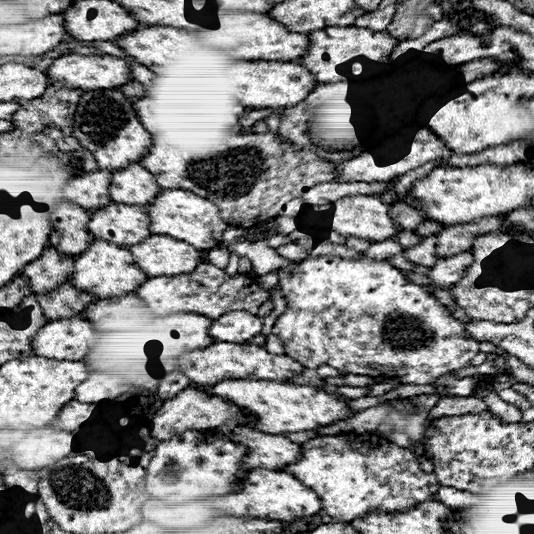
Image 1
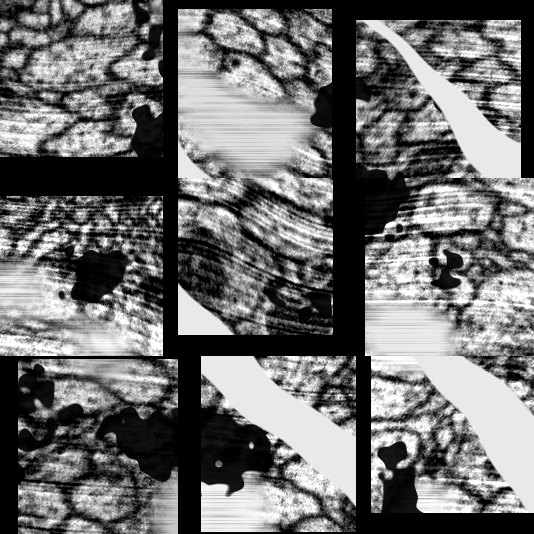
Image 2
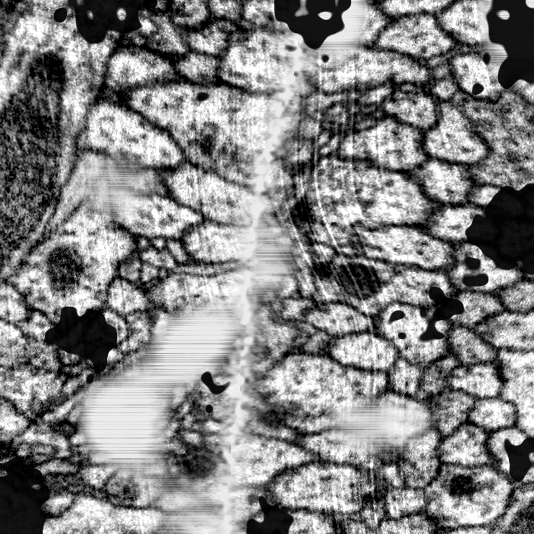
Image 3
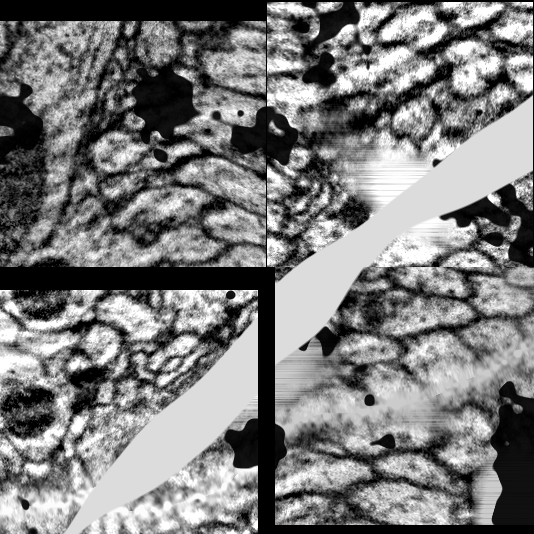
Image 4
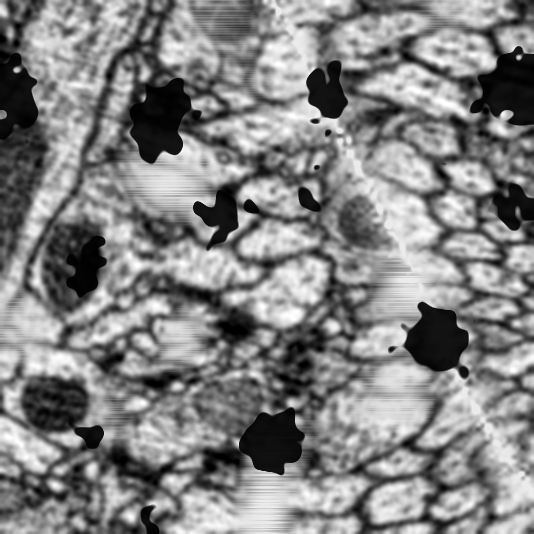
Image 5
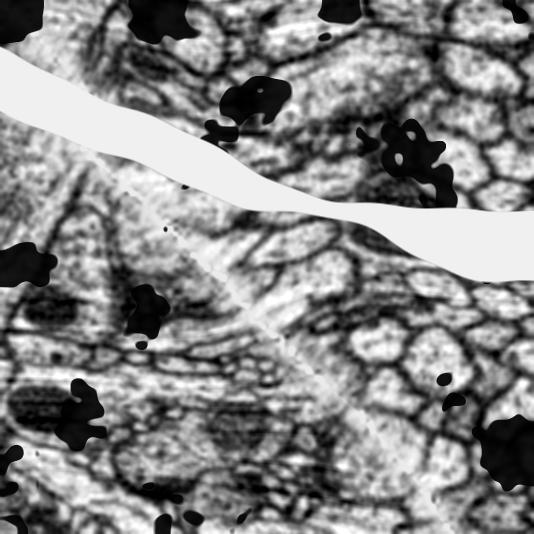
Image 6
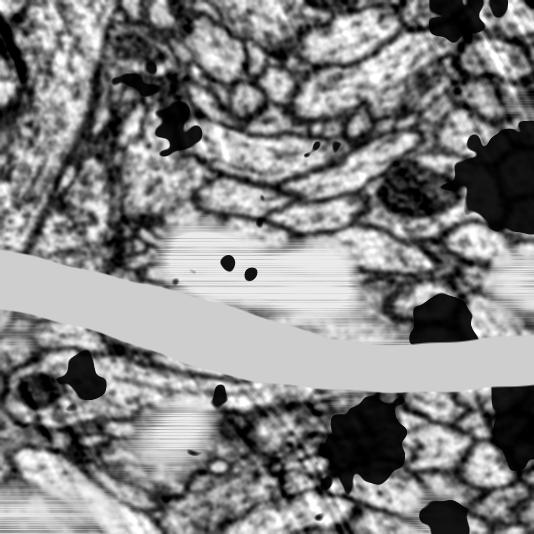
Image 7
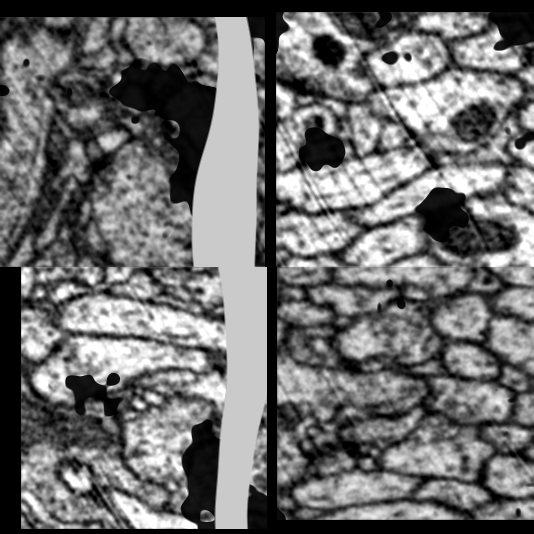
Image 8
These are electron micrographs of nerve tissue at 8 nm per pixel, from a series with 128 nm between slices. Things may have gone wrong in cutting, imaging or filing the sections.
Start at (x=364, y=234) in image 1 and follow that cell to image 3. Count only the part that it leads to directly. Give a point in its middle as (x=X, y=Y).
(x=211, y=243)

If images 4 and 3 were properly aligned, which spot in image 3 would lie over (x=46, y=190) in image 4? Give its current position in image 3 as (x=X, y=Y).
(x=58, y=153)

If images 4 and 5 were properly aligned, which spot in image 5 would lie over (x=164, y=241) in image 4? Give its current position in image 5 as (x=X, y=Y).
(x=181, y=248)

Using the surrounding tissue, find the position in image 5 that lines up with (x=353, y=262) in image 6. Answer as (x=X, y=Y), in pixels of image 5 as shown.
(x=363, y=267)

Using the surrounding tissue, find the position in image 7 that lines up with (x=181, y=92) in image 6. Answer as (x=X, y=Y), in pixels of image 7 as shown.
(x=192, y=81)

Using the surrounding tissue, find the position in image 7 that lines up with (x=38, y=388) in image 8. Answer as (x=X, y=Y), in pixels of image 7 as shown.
(x=33, y=400)

